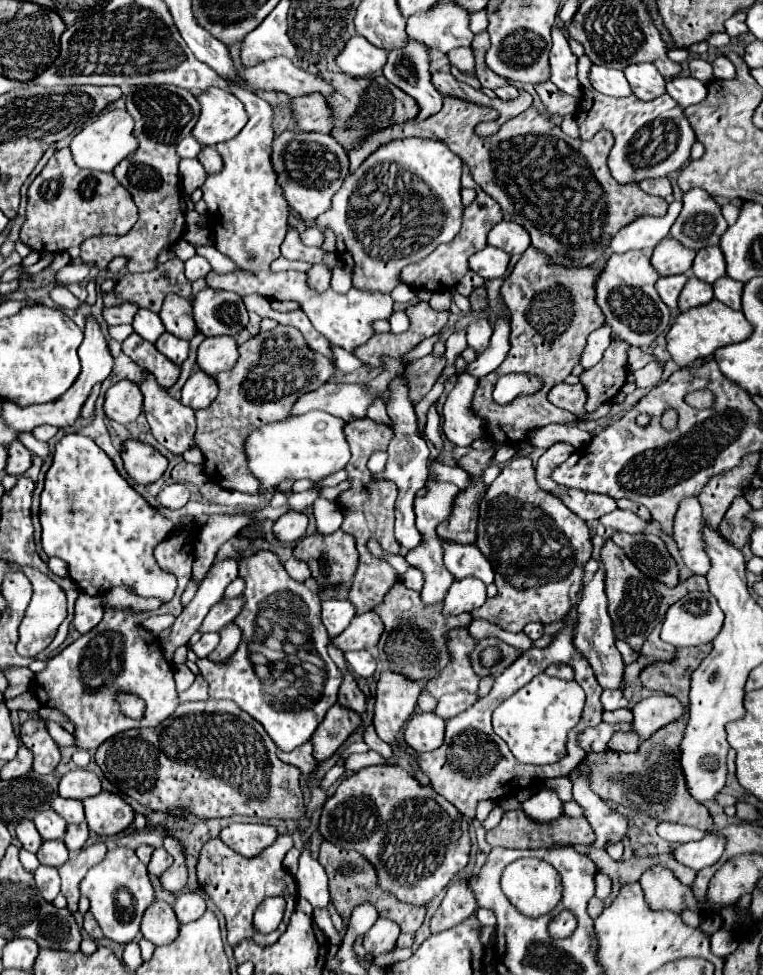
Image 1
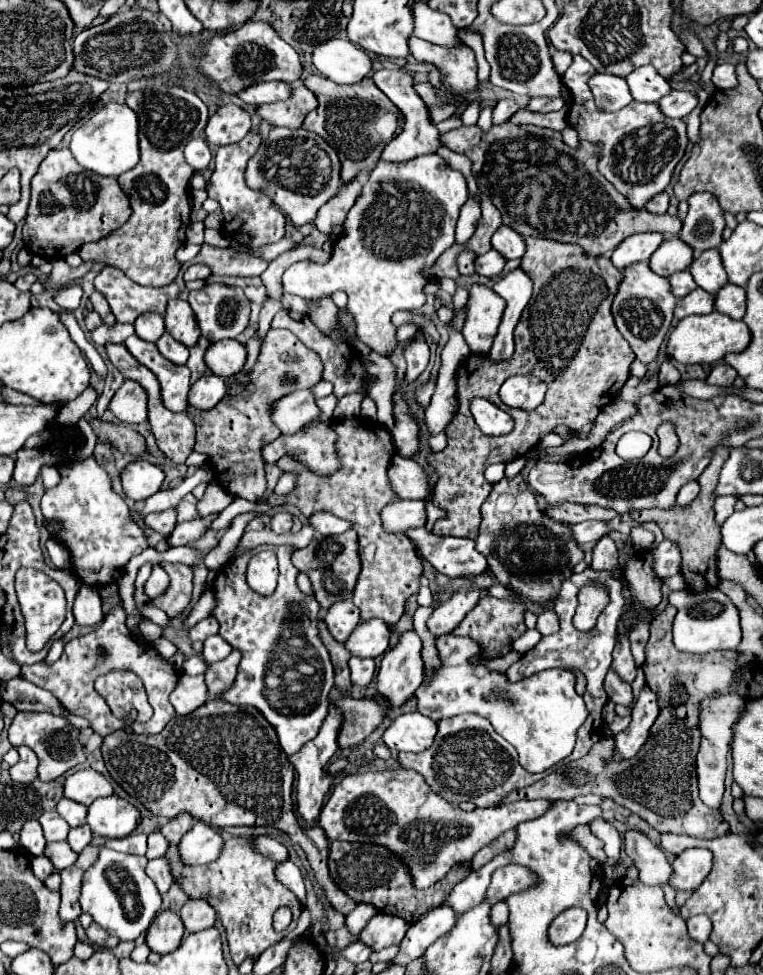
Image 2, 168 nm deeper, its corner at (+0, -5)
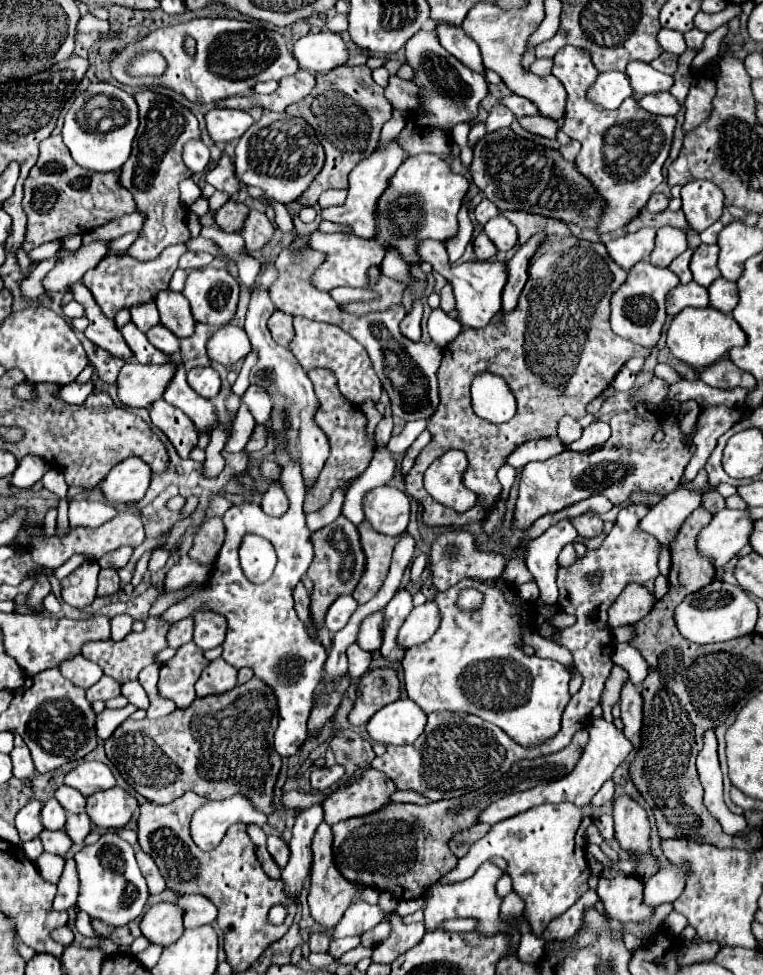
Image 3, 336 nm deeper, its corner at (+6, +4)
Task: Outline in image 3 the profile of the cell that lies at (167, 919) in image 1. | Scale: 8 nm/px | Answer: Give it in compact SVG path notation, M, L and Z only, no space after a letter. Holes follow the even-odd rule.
M158 902L144 914L140 928L142 928L142 934L152 944L160 944L160 946L174 944L184 932L182 910L176 904Z

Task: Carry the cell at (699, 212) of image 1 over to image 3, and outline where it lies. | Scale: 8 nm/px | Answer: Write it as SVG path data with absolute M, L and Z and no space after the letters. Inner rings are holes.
M694 180L682 188L682 210L688 226L700 234L722 216L724 194L714 182Z

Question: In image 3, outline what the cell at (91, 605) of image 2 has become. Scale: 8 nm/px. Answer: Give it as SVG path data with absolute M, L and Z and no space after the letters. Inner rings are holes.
M86 560L70 576L62 580L62 600L74 608L86 608L96 598L96 576L100 566L96 560Z

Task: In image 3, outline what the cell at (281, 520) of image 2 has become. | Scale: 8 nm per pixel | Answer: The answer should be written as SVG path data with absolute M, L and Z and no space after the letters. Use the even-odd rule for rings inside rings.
M272 482L268 492L262 496L260 506L268 516L280 516L280 514L284 514L288 510L288 498L286 498L284 490L276 482Z

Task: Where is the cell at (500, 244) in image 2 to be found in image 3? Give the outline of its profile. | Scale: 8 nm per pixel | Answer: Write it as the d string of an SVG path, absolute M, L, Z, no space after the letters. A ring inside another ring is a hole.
M502 214L488 220L488 224L484 226L484 234L496 244L498 250L504 250L504 252L512 250L516 246L516 242L518 242L516 228Z

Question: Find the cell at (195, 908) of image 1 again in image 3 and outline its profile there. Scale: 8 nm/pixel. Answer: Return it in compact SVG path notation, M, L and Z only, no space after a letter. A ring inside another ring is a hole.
M186 894L180 896L180 900L176 902L184 914L184 926L186 928L198 928L204 924L210 924L216 920L216 906L200 894Z

